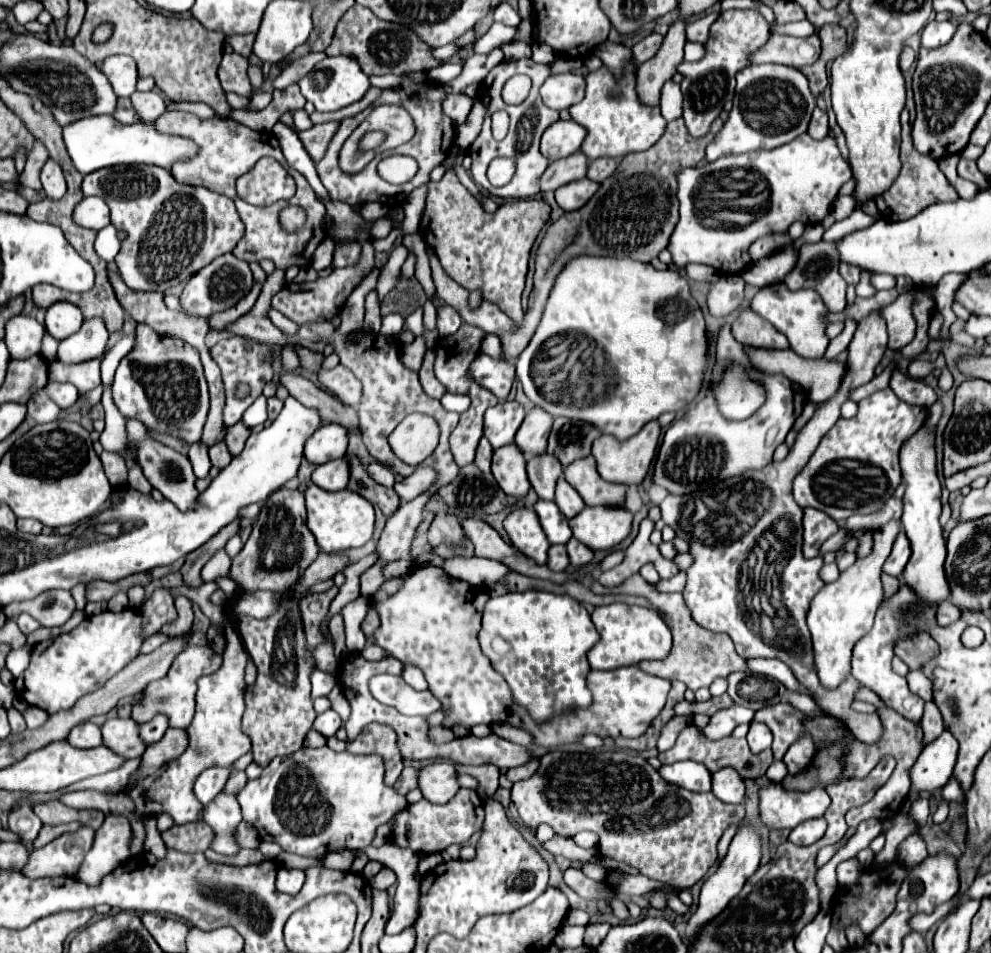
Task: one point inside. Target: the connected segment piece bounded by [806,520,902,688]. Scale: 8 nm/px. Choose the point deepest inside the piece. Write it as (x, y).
(842, 612)

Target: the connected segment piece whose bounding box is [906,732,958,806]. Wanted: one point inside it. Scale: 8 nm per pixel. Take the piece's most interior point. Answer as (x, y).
(934, 766)

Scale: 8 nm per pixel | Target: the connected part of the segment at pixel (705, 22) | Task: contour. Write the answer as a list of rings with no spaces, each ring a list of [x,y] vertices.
[[[708,14],[708,16],[702,16],[694,22],[688,22],[686,26],[686,36],[690,42],[700,42],[700,44],[706,44],[708,40],[710,26],[716,20],[716,14]]]

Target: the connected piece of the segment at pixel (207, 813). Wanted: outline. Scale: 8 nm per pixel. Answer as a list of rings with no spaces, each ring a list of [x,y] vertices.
[[[224,790],[218,792],[218,798],[214,798],[204,808],[204,822],[210,824],[214,830],[214,842],[212,850],[218,854],[234,856],[240,852],[240,846],[236,842],[236,826],[242,822],[240,804],[236,796],[228,796]]]

